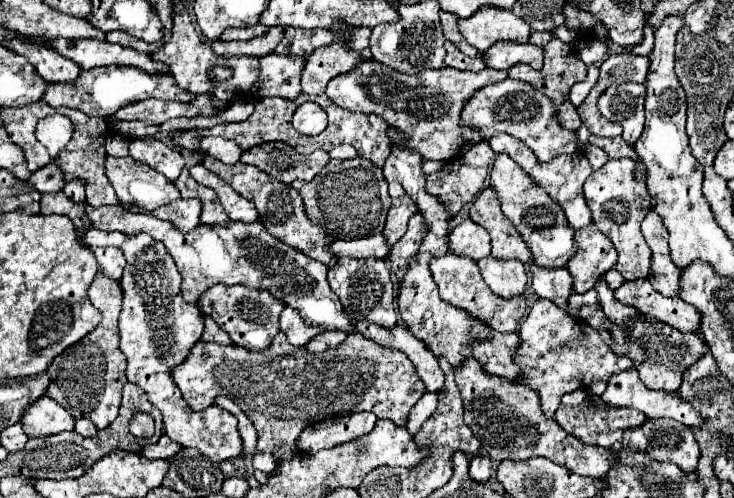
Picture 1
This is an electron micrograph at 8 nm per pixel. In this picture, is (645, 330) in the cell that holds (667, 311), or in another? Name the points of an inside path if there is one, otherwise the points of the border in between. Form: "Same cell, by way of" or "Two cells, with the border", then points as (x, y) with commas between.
Two cells, with the border (645, 317), (651, 320), (656, 320), (665, 323), (667, 326), (673, 327), (675, 330), (682, 331), (682, 333), (690, 332), (695, 334), (701, 334)

